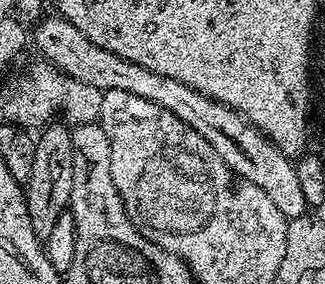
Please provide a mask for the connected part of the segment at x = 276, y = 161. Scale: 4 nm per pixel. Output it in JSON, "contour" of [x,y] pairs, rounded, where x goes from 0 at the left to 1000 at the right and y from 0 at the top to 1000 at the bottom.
{"contour":[[[188,56],[129,63],[102,99],[98,155],[105,144],[129,190],[123,197],[142,218],[182,239],[200,264],[262,299],[283,299],[308,320],[375,313],[382,324],[409,327],[422,342],[443,342],[495,370],[637,493],[674,539],[674,553],[686,556],[689,574],[714,595],[720,616],[735,616],[809,665],[880,775],[905,771],[932,750],[932,694],[929,669],[920,665],[911,577],[738,394],[637,345],[631,331],[538,285],[535,275],[477,257],[474,246],[391,215],[360,190],[338,187],[335,176],[311,173]]]}

